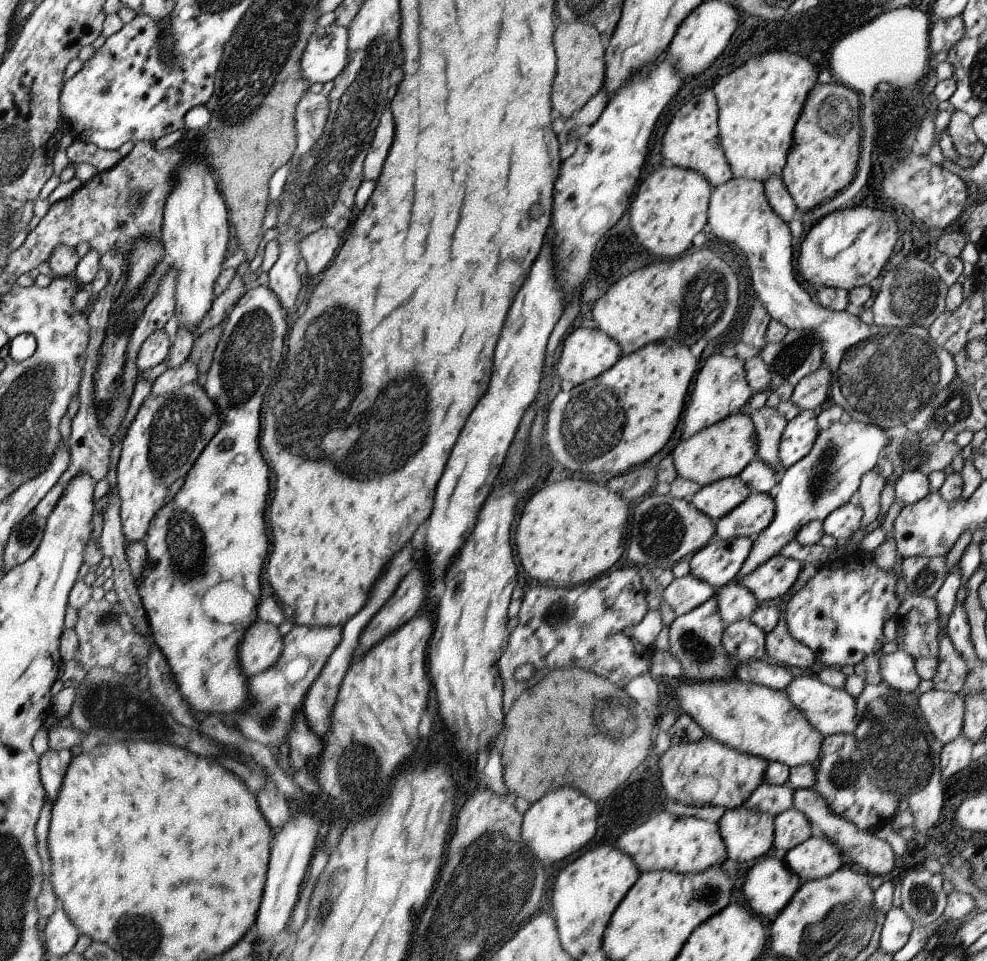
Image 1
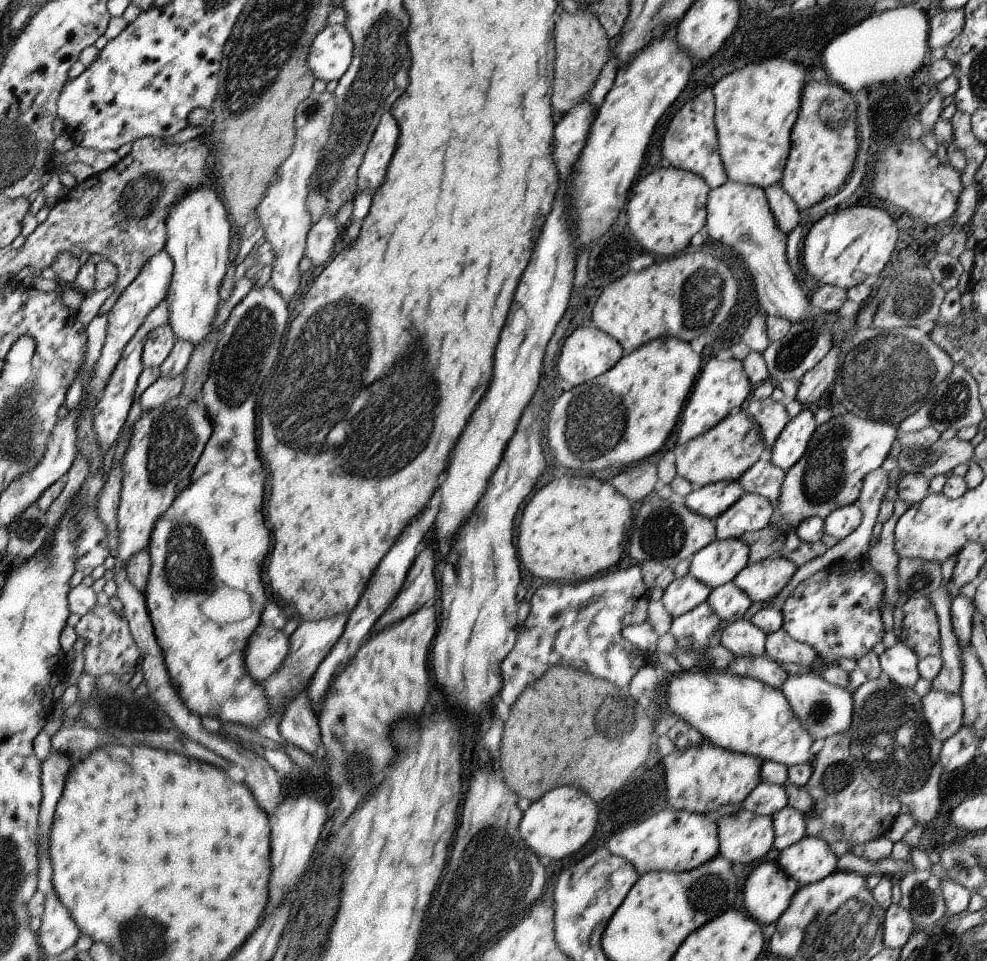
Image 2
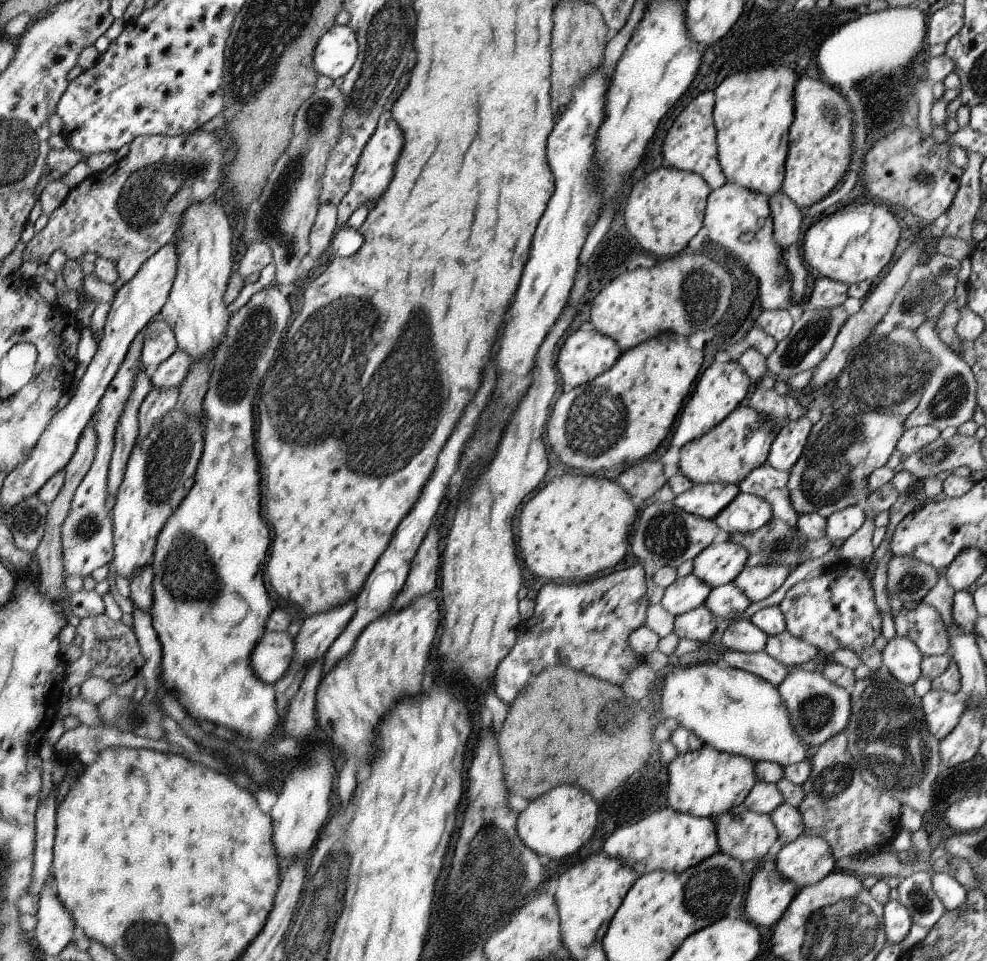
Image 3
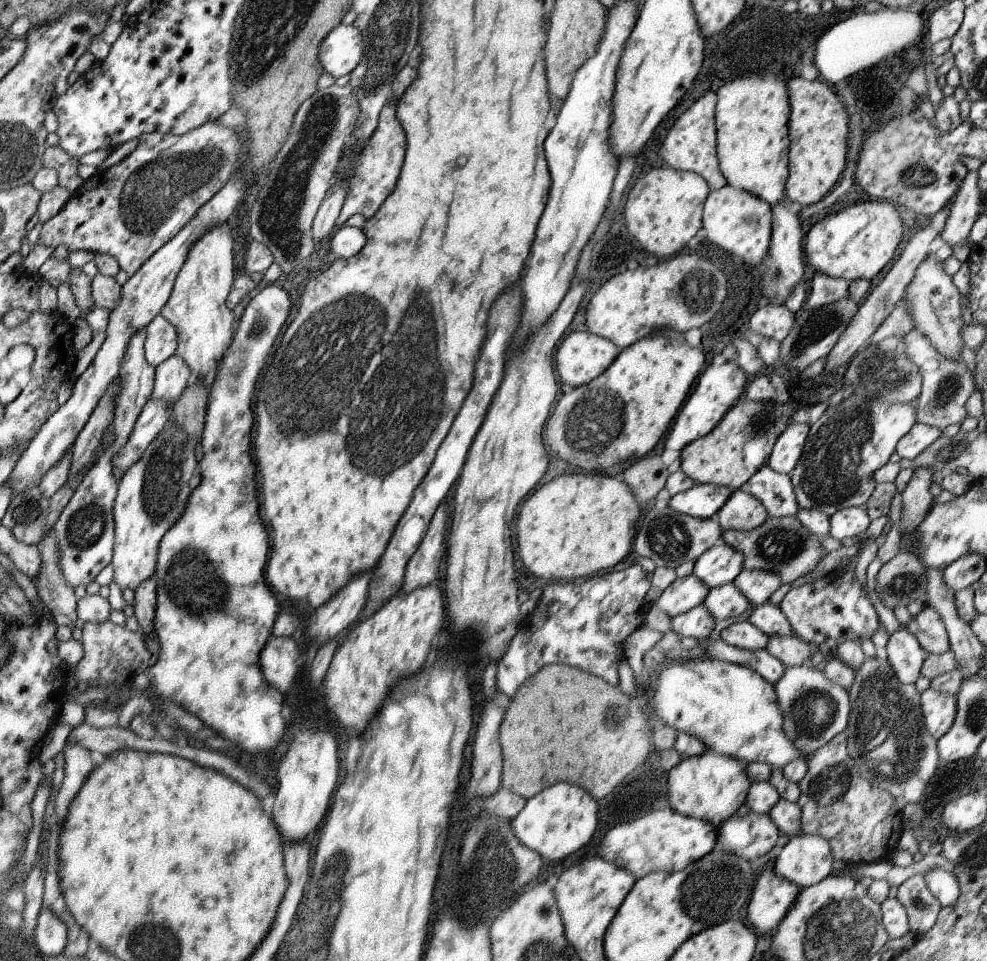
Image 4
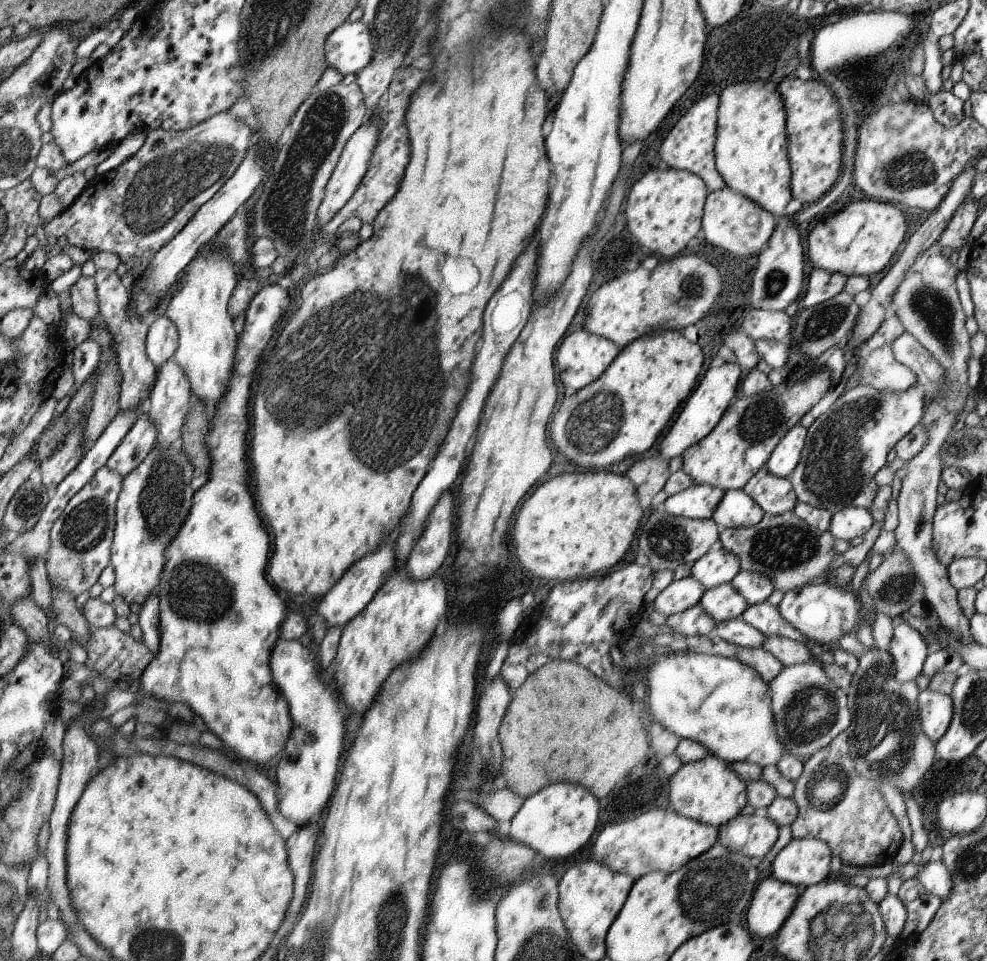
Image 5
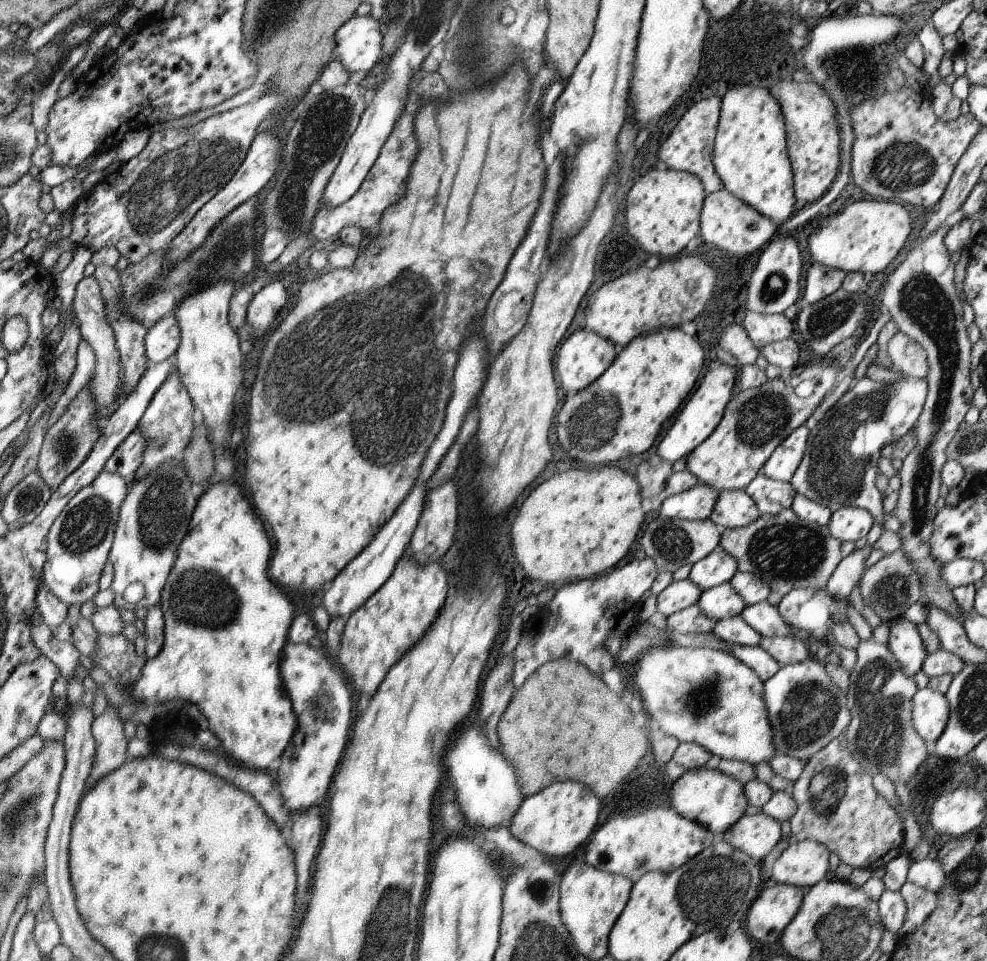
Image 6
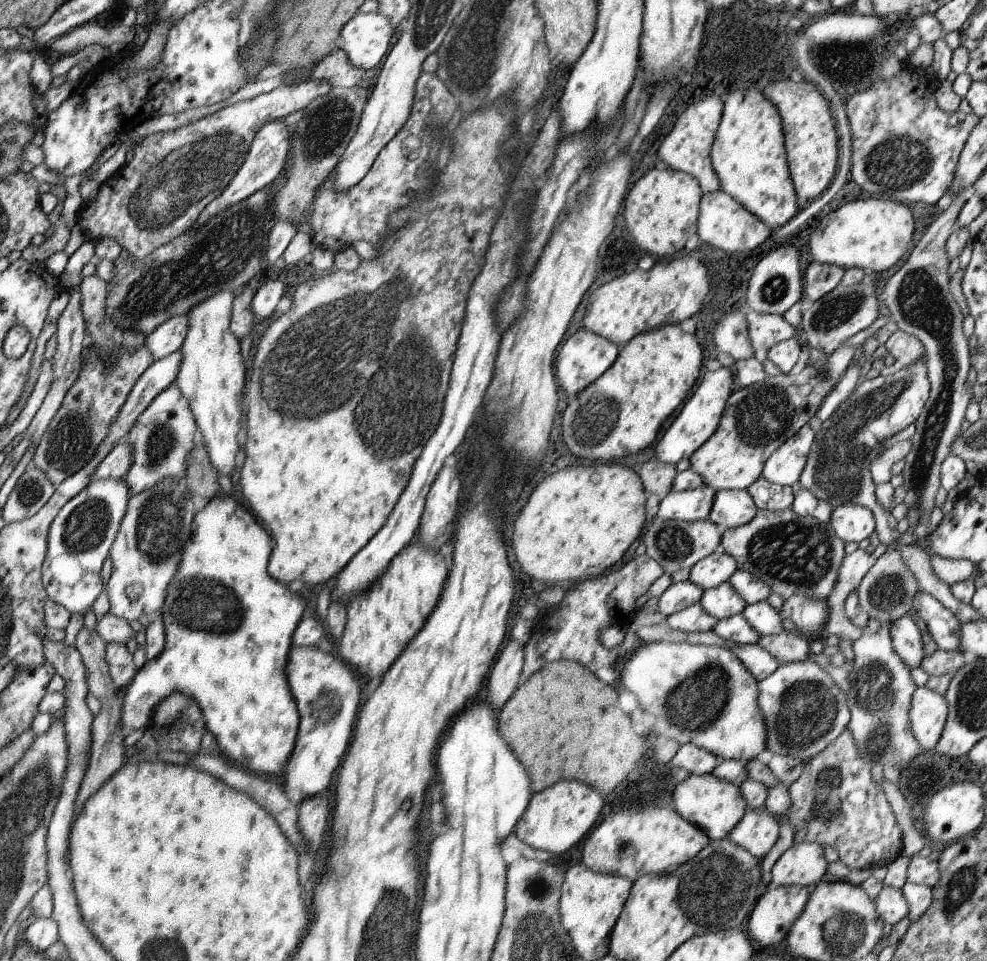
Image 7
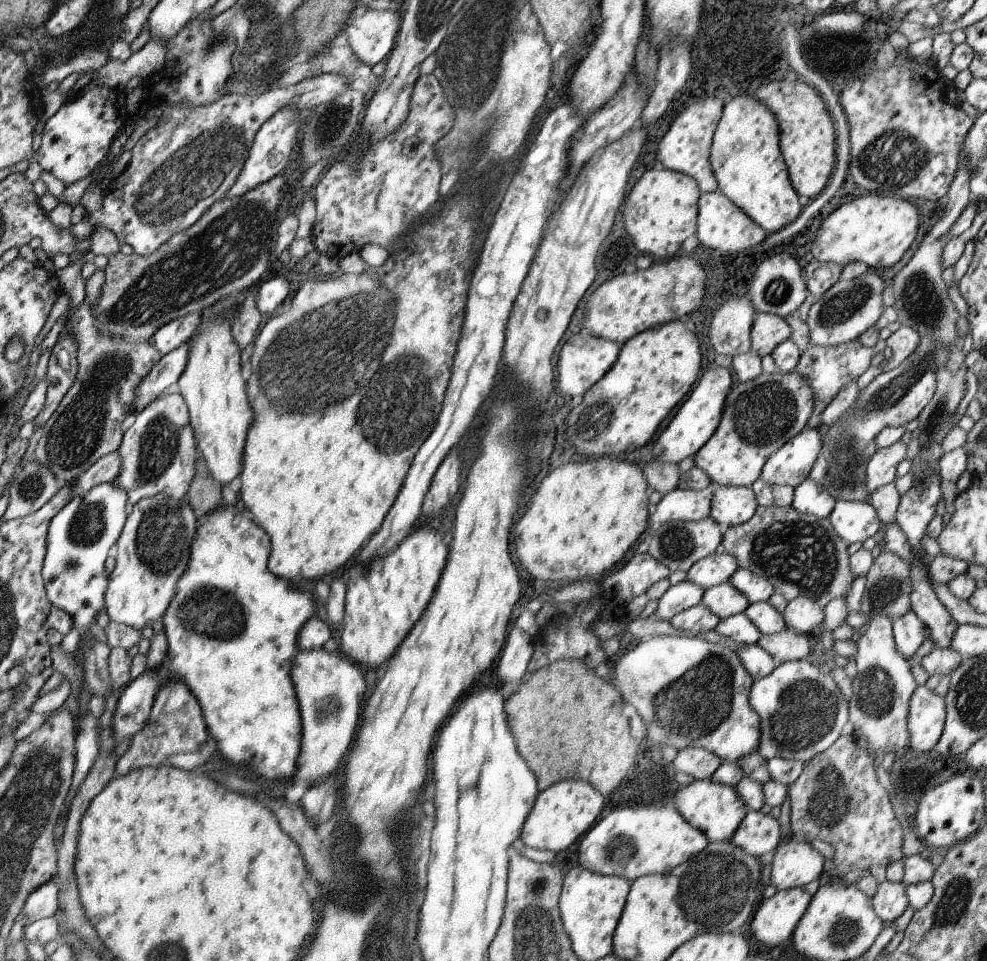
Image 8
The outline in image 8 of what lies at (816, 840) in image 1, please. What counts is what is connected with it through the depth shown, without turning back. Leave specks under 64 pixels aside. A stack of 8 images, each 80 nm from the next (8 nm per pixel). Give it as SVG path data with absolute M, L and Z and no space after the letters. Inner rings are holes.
M793 839L774 850L771 879L772 891L803 887L812 881L824 880L824 857L812 844Z

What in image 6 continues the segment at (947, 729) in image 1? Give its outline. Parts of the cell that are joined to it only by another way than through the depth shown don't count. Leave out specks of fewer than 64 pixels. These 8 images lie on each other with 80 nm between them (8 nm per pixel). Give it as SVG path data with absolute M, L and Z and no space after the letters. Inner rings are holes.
M925 687L913 696L912 722L928 746L942 736L950 718L950 703L945 694Z

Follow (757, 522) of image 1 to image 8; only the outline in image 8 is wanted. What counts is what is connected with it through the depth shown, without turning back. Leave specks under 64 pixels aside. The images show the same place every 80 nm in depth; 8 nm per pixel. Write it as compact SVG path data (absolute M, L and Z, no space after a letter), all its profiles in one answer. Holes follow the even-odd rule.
M718 486L711 500L711 517L719 523L722 531L725 532L731 526L741 525L749 521L758 507L754 491L750 487Z

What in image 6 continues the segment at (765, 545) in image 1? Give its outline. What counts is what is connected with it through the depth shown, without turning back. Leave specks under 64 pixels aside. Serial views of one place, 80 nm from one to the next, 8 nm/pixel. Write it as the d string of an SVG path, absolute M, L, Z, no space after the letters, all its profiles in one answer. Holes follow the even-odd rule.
M866 376L855 380L839 401L826 412L814 428L810 429L803 459L790 482L796 494L809 498L812 502L826 505L832 512L847 506L860 507L869 510L874 520L879 519L883 523L884 496L877 487L878 460L884 446L888 444L894 446L914 428L923 411L927 390L927 381L918 377L905 376L897 383L874 382Z

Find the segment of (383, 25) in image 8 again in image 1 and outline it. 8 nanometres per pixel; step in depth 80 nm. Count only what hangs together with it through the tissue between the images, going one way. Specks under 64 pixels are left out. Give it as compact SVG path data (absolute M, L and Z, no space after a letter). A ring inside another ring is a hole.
M336 24L315 30L302 54L302 76L312 85L326 84L342 74L350 62L350 30Z

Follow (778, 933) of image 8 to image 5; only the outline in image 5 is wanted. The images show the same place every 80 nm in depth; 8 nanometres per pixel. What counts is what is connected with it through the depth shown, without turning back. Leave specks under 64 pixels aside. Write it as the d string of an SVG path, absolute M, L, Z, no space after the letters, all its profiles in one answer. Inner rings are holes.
M771 875L757 884L746 912L747 930L752 937L776 936L798 900L796 888Z

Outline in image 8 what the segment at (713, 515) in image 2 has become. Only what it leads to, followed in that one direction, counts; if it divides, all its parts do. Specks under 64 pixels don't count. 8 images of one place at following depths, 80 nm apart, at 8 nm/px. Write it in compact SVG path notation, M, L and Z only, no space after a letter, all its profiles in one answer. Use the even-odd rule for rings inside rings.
M712 482L702 490L694 489L674 489L668 494L665 494L660 502L656 506L656 511L650 514L649 524L650 528L658 528L661 524L670 521L680 522L694 522L700 519L711 516L711 500L713 499L714 491L717 489L717 485Z

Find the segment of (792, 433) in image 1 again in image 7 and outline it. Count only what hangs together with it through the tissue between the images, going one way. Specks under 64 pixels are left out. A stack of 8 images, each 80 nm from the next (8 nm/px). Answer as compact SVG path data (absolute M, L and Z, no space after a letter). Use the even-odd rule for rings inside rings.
M811 424L804 425L771 454L765 462L761 475L770 482L795 488L808 460L814 439L815 429Z

